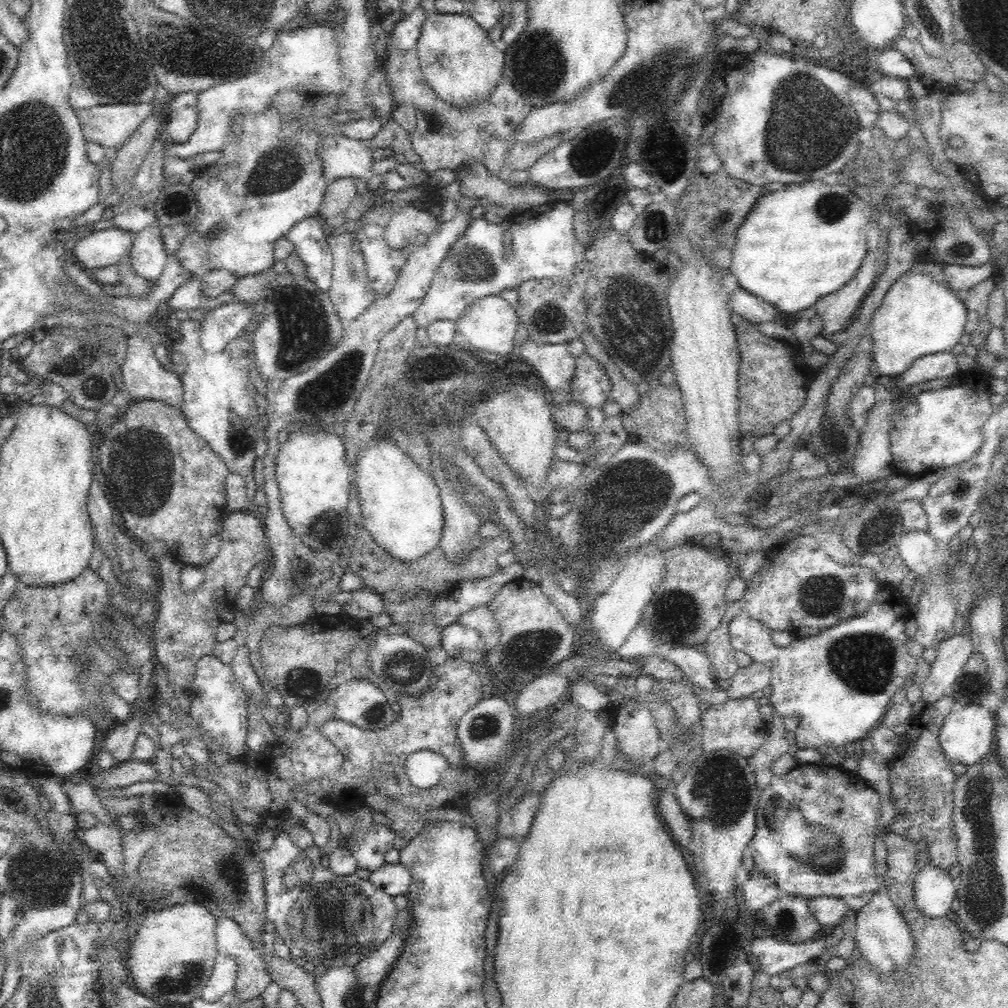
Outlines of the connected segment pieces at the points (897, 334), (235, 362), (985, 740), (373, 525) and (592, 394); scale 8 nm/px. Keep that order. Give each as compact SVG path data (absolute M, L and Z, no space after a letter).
M909 271L888 289L881 305L866 324L877 375L898 376L923 356L958 351L958 341L965 333L966 322L964 302L944 283L932 280L927 274Z
M189 318L180 322L180 338L168 352L173 373L183 386L179 407L188 421L188 427L212 447L231 473L244 477L246 495L251 500L258 488L252 469L257 458L254 447L261 430L261 412L254 401L257 391L248 377L248 366L254 358L252 334L243 331L222 352L210 353L201 344L200 329L200 321Z
M981 704L958 707L944 719L939 730L940 747L951 765L962 764L966 767L980 762L995 747L995 713Z
M377 437L362 450L352 487L360 499L361 526L392 558L412 562L439 546L444 509L438 485L432 475L424 472L398 445Z
M586 352L575 358L575 374L569 391L573 400L589 409L602 408L611 388L610 377L598 359Z

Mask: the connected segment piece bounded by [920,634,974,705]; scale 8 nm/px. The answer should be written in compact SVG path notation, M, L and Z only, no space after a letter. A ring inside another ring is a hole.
M950 634L939 638L936 650L938 656L931 664L930 676L920 685L922 688L920 700L928 705L951 695L962 667L974 654L974 645L970 641L970 634L967 636Z

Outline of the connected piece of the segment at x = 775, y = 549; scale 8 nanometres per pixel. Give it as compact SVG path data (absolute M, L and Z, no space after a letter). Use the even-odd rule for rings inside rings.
M800 535L796 539L784 540L783 542L772 545L766 552L765 563L750 582L747 582L747 588L743 598L736 602L729 602L727 610L716 628L708 637L700 651L708 657L711 667L716 672L718 679L728 680L733 678L739 670L737 659L735 658L735 649L731 646L729 634L730 622L746 612L754 619L765 623L771 631L788 630L796 639L808 636L816 636L822 630L831 628L842 622L868 612L874 604L874 599L878 596L880 582L875 578L874 572L868 567L855 565L852 563L836 563L828 556L827 552L818 544L813 536Z

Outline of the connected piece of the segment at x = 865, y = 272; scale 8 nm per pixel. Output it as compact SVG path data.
M870 250L862 262L863 266L840 292L823 296L815 302L816 314L823 320L823 335L830 338L838 330L844 329L847 321L856 313L878 276L875 265L879 258L877 250Z

